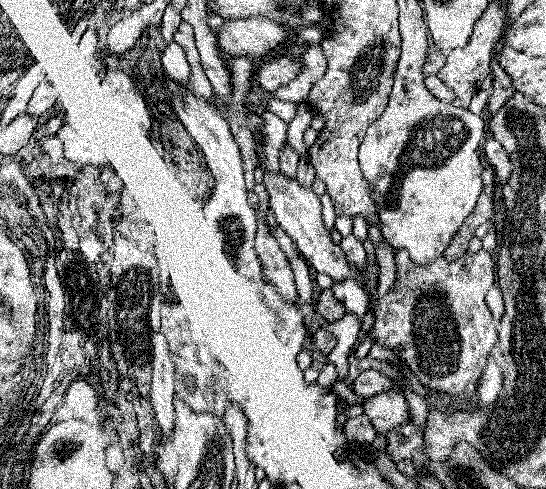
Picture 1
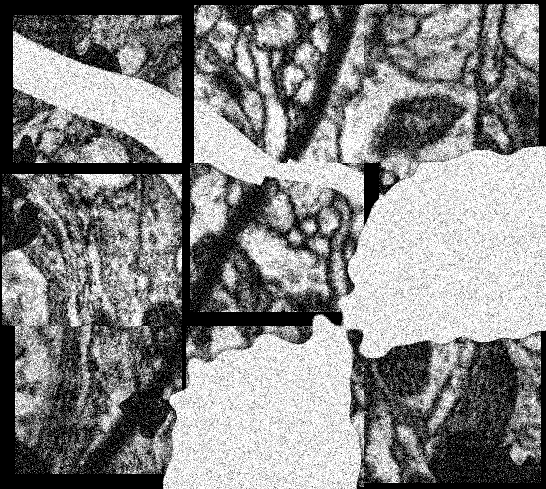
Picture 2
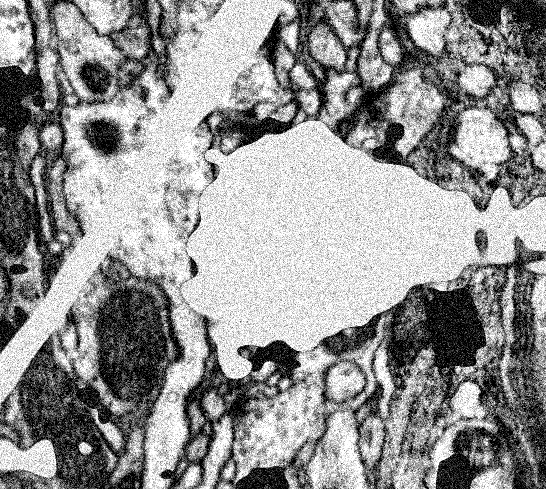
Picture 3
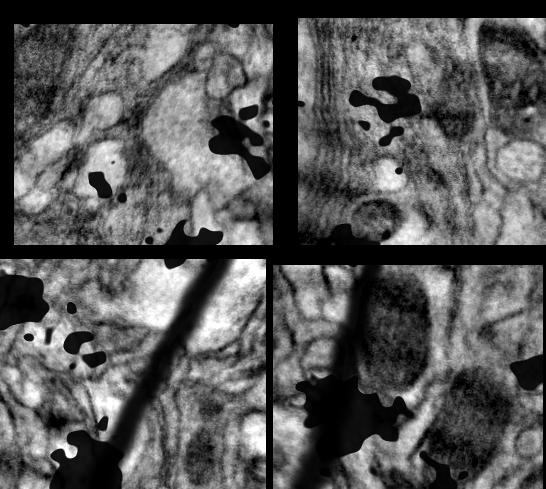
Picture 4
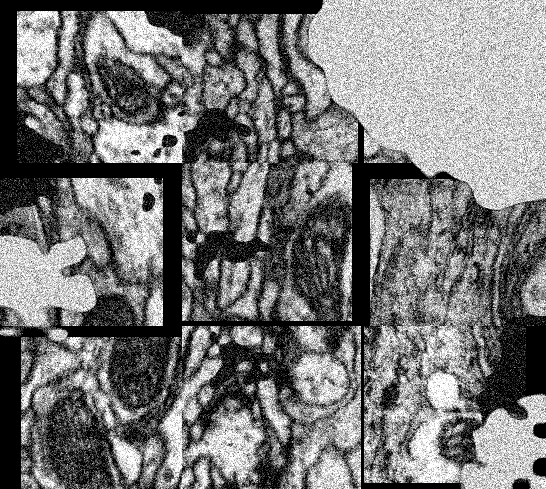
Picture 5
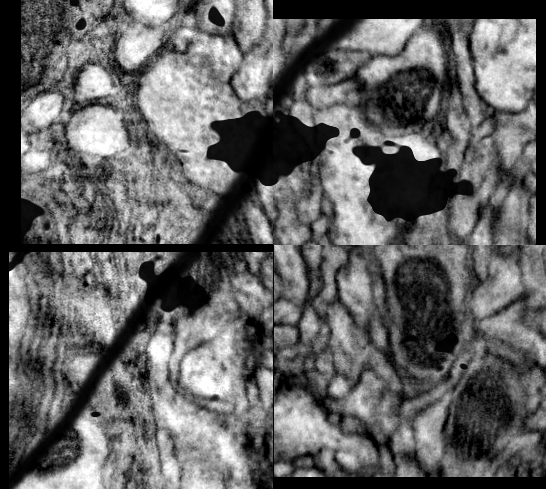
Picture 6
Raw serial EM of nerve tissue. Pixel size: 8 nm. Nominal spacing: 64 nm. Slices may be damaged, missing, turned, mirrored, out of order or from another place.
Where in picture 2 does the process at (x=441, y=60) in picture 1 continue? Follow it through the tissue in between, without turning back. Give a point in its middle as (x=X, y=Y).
(x=398, y=27)

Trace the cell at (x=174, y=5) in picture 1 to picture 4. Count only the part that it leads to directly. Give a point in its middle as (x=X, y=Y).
(x=204, y=58)

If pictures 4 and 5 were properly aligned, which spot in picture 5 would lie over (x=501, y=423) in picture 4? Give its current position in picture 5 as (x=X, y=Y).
(x=43, y=439)

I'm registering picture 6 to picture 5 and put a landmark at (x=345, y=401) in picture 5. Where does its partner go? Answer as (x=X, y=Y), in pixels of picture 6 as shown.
(x=186, y=393)

